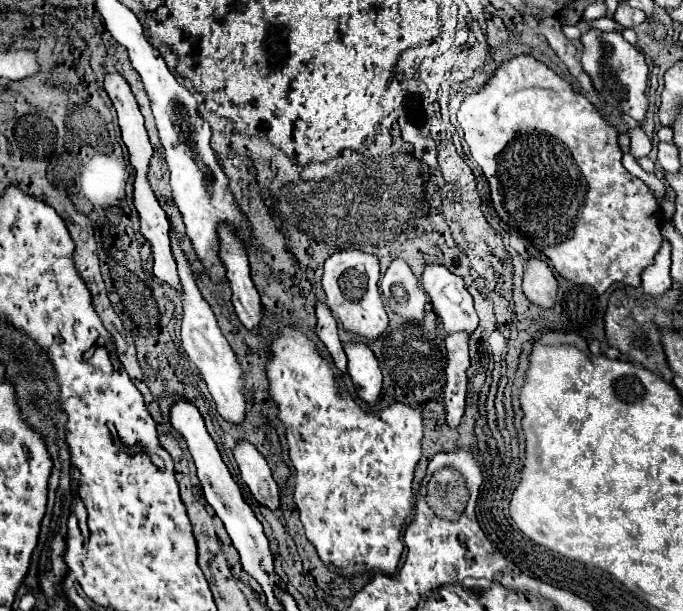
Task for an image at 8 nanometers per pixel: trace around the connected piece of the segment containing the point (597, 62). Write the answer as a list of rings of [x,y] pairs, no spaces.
[[[590,29],[582,33],[582,67],[590,75],[594,89],[602,95],[602,99],[616,109],[622,109],[626,115],[634,117],[636,121],[642,121],[648,111],[648,99],[644,95],[646,83],[648,83],[648,67],[644,61],[644,55],[632,47],[620,31],[596,31]]]

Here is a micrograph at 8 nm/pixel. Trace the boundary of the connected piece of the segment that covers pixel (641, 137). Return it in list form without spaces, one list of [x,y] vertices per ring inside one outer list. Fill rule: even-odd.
[[[640,127],[634,129],[634,131],[630,131],[630,149],[632,149],[632,153],[634,153],[636,159],[646,157],[650,153],[650,149],[652,149],[650,139],[644,135],[644,131]]]

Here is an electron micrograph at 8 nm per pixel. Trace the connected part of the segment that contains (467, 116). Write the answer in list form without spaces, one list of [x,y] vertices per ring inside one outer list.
[[[520,55],[514,57],[510,61],[506,61],[502,67],[496,69],[496,73],[492,75],[492,79],[478,89],[472,95],[466,95],[462,101],[462,107],[458,111],[458,123],[464,131],[466,143],[470,147],[470,157],[480,165],[480,169],[484,171],[488,185],[490,185],[490,199],[492,199],[492,207],[498,213],[498,217],[512,227],[514,231],[518,231],[522,237],[530,239],[530,243],[544,253],[552,267],[568,281],[576,283],[576,285],[588,285],[592,287],[596,293],[604,293],[610,285],[614,283],[624,283],[630,287],[640,287],[640,273],[654,263],[656,253],[662,247],[662,235],[660,235],[660,223],[662,223],[662,211],[658,201],[654,199],[654,195],[650,193],[650,189],[634,175],[630,175],[624,167],[622,167],[622,149],[618,145],[618,131],[614,125],[610,125],[610,121],[598,111],[596,105],[592,105],[584,95],[576,93],[564,79],[560,79],[552,69],[548,69],[544,63],[536,61],[530,55]]]

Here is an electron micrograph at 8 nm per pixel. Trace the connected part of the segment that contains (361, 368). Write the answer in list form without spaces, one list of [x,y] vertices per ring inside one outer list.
[[[344,343],[348,357],[348,375],[356,385],[356,393],[368,405],[380,399],[382,373],[372,349],[366,343]]]

